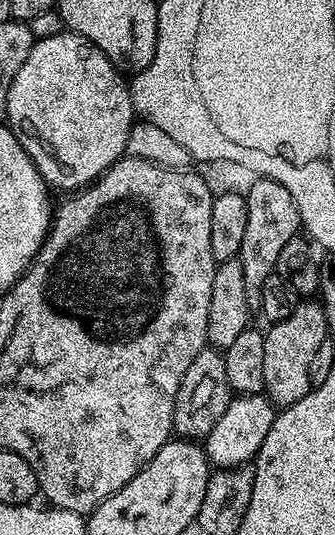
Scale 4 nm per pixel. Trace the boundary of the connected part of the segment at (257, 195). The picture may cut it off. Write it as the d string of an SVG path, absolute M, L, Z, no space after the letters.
M256 177L253 185L246 189L246 232L242 238L242 247L238 258L242 267L242 279L246 279L246 299L249 306L260 303L262 283L275 273L278 255L282 247L290 243L292 237L301 232L300 212L286 187L269 177Z

